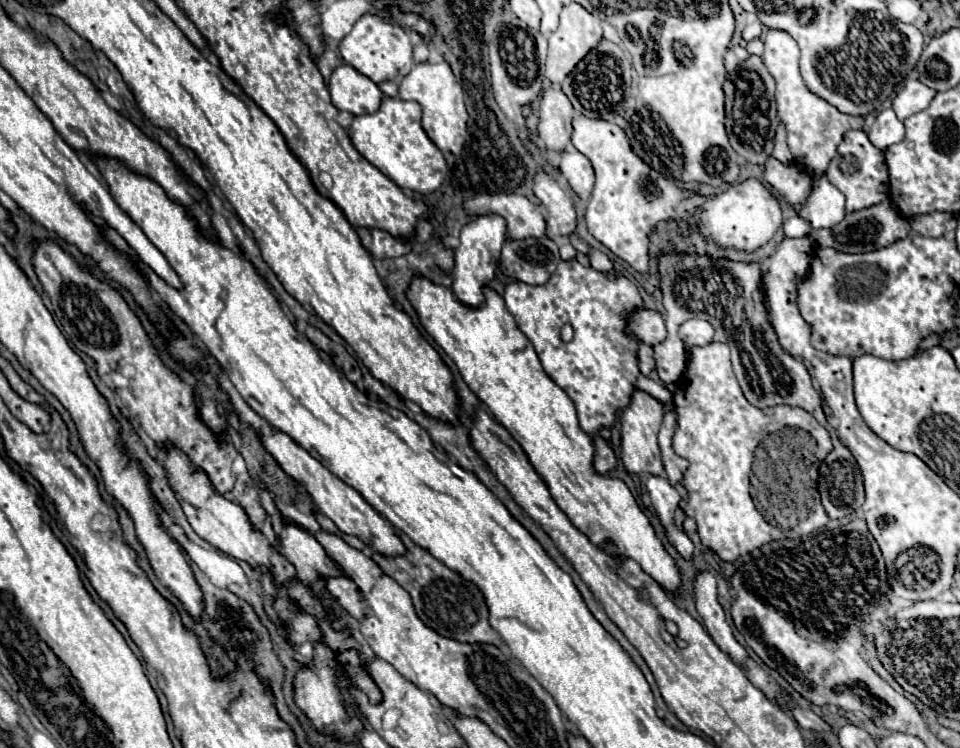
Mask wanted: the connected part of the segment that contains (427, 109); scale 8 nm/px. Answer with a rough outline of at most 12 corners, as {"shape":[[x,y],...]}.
{"shape":[[447,62],[415,64],[401,100],[423,108],[441,152],[463,150],[469,114]]}

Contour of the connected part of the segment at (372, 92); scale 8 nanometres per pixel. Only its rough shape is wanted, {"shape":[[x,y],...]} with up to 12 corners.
{"shape":[[349,64],[333,70],[329,92],[337,110],[375,112],[379,86]]}

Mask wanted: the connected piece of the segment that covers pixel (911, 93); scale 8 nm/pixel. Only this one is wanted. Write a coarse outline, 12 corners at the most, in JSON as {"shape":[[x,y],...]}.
{"shape":[[905,78],[893,98],[899,120],[925,110],[935,92]]}

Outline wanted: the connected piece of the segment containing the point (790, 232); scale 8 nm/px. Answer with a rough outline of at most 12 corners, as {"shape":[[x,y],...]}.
{"shape":[[799,216],[785,220],[785,236],[807,236],[811,228]]}

